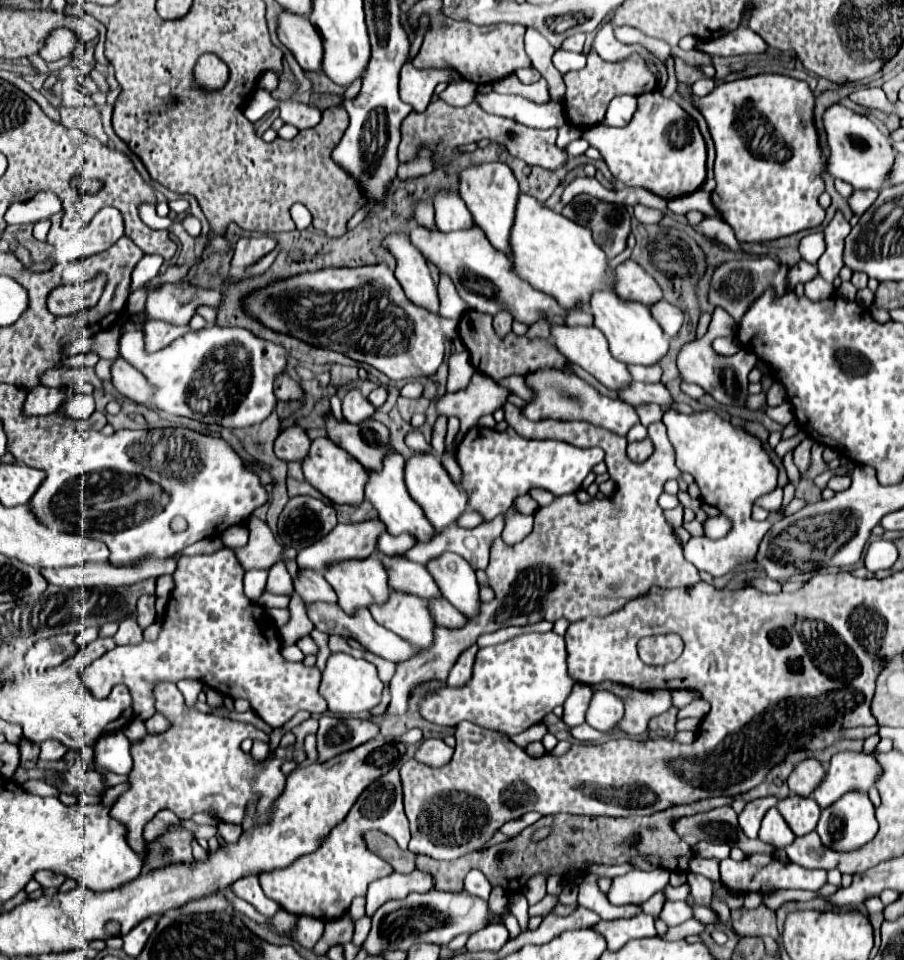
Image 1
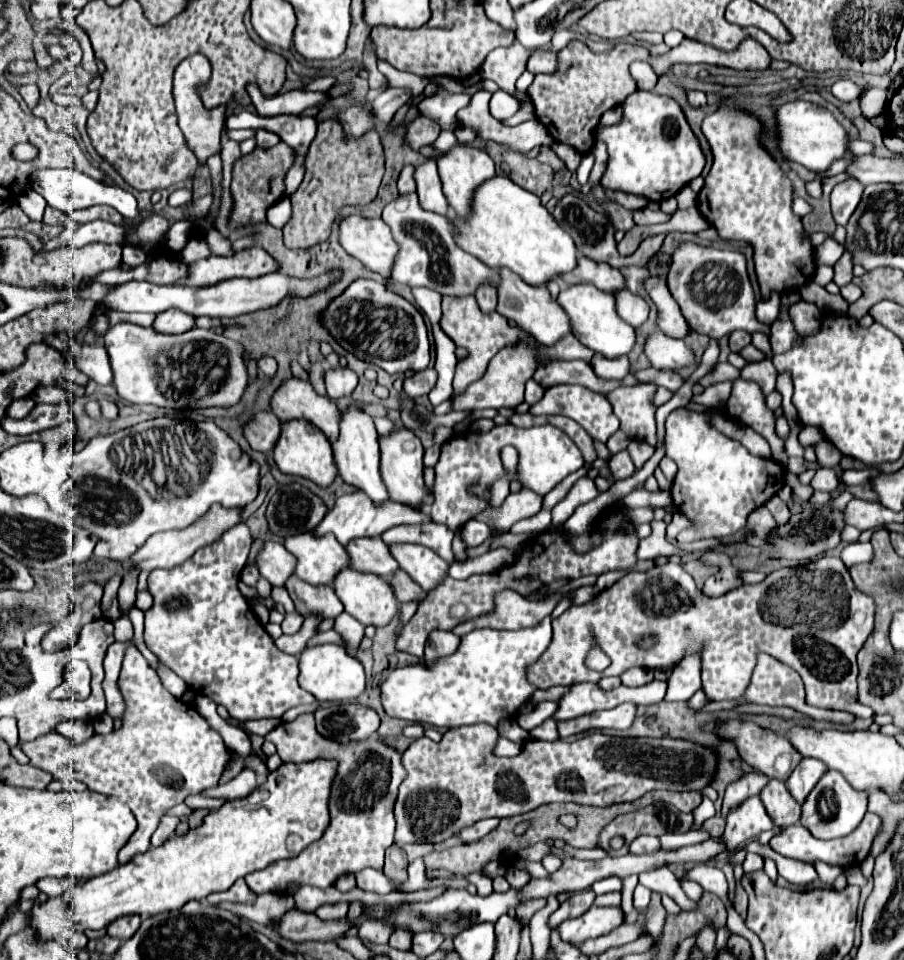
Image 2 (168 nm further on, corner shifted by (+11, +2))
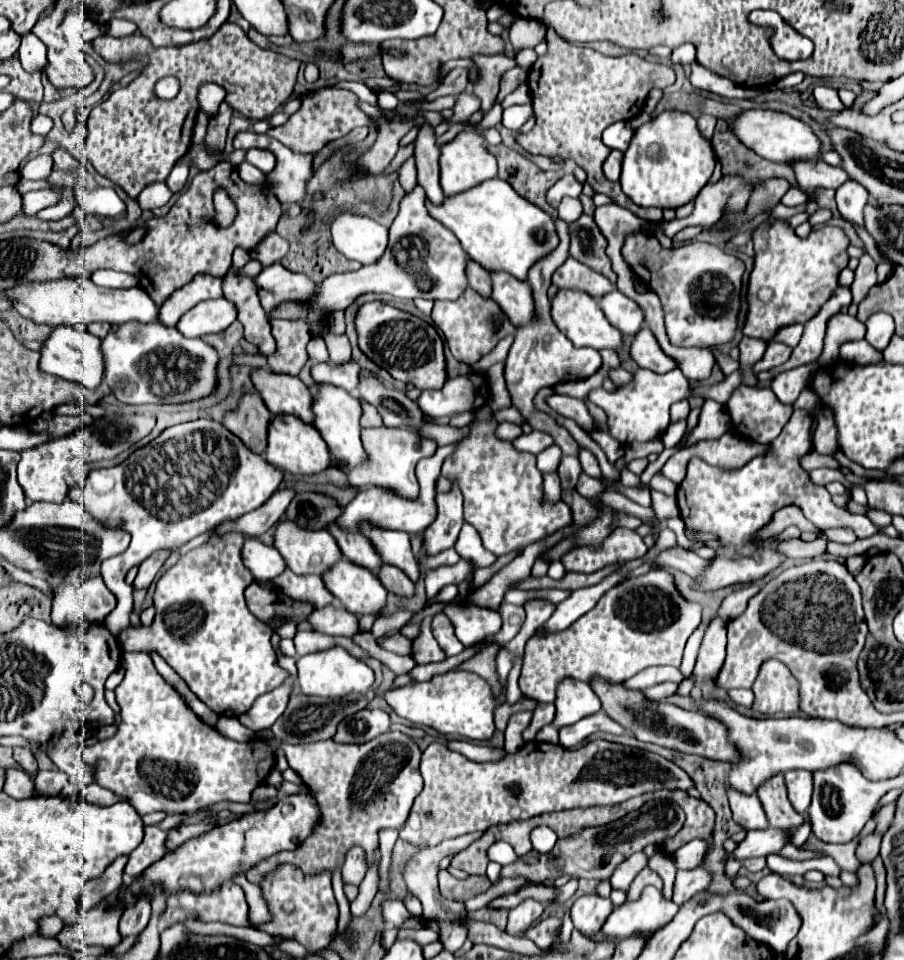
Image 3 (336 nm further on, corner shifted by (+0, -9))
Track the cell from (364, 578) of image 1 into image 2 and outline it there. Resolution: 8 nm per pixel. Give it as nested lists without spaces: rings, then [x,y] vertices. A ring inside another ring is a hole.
[[[307,532],[307,536],[291,536],[291,540],[285,540],[285,546],[297,558],[295,574],[313,586],[331,586],[337,574],[351,566],[347,550],[335,540],[335,536],[323,536],[323,540],[319,540],[317,536],[311,536],[311,532]]]

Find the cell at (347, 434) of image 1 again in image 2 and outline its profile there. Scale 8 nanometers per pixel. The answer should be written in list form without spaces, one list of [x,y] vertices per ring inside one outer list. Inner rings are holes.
[[[299,378],[287,380],[275,392],[271,406],[279,420],[283,422],[307,420],[315,424],[331,442],[339,438],[341,424],[339,408],[325,396],[319,396],[309,382],[303,382]]]

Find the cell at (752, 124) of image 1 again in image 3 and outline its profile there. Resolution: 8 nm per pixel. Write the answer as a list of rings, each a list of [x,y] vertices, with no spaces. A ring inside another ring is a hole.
[[[764,221],[756,231],[754,231],[754,269],[750,273],[748,279],[748,313],[746,313],[746,321],[742,327],[742,333],[746,337],[754,337],[754,339],[762,339],[766,343],[770,343],[776,335],[778,329],[786,327],[786,325],[806,325],[818,311],[820,307],[834,295],[836,287],[838,287],[838,275],[842,271],[842,267],[848,265],[848,237],[844,235],[842,229],[838,227],[820,227],[820,229],[812,229],[812,233],[806,239],[796,237],[794,229],[790,229],[786,225],[786,221]]]

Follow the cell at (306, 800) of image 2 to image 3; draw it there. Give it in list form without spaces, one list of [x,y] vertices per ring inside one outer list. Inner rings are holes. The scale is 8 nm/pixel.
[[[308,791],[300,795],[282,797],[270,811],[248,813],[236,821],[214,827],[202,837],[196,837],[178,847],[176,851],[168,853],[164,859],[148,867],[138,881],[132,881],[124,889],[124,893],[120,893],[120,901],[124,905],[134,903],[136,895],[142,889],[150,889],[154,883],[164,883],[166,893],[174,893],[182,887],[190,889],[192,893],[212,893],[232,875],[246,873],[254,863],[282,849],[298,847],[300,839],[306,839],[306,835],[310,835],[310,829],[314,829],[312,823],[316,823],[316,819],[318,819],[318,805],[314,803],[314,797]]]

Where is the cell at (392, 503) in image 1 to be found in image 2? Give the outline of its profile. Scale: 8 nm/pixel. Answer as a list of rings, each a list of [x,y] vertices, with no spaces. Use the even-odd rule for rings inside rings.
[[[353,406],[349,410],[345,410],[343,412],[343,424],[341,424],[341,436],[333,444],[333,452],[335,452],[335,462],[337,462],[337,468],[339,468],[339,476],[347,484],[363,490],[375,504],[381,504],[381,502],[389,500],[389,492],[383,484],[381,468],[379,468],[379,458],[381,458],[379,434],[377,434],[377,428],[375,428],[371,416],[367,416],[365,412],[357,410]]]

